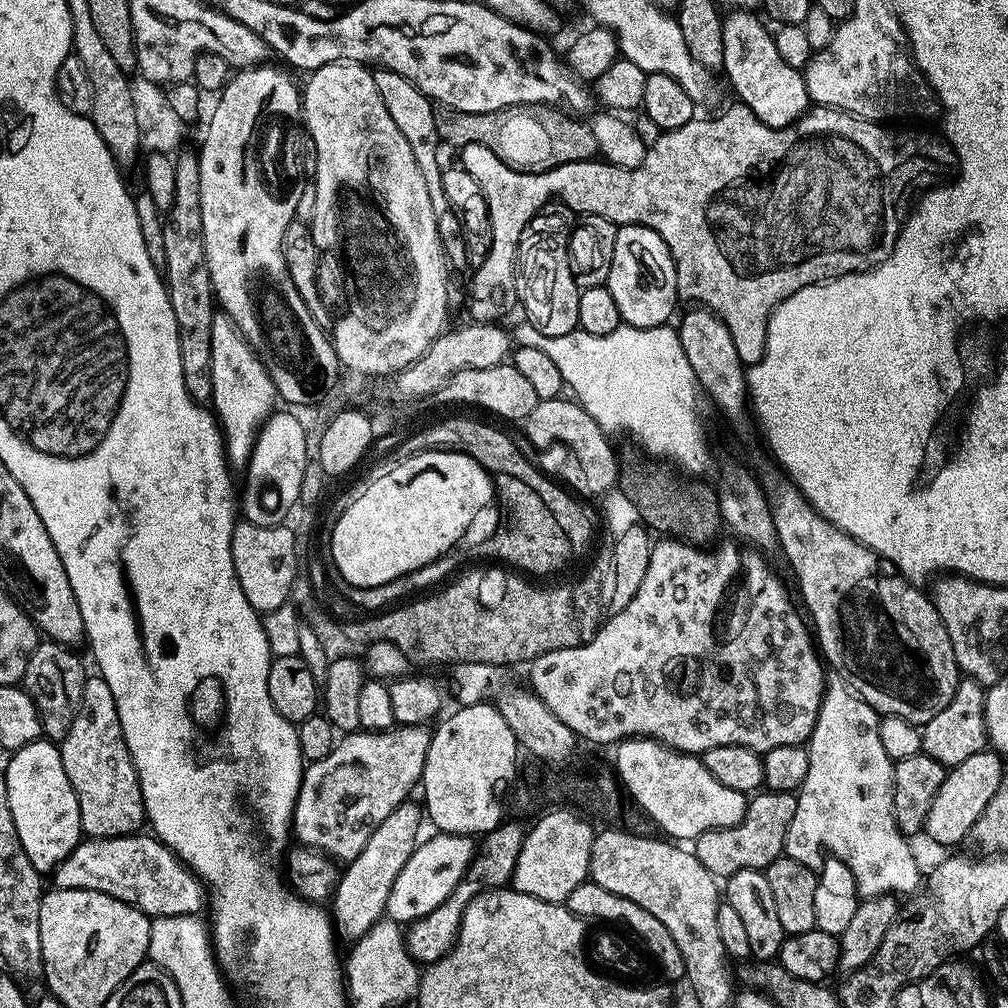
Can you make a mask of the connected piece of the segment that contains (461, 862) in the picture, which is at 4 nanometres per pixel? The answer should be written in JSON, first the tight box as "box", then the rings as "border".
{"box":[389,832,478,913],"border":[[[436,832],[432,837],[421,839],[416,845],[414,854],[410,854],[410,862],[402,866],[402,874],[394,878],[394,886],[390,890],[389,905],[405,904],[408,908],[424,908],[425,913],[438,910],[446,898],[462,882],[468,873],[468,867],[476,858],[478,844],[471,836],[455,836],[449,832]]]}

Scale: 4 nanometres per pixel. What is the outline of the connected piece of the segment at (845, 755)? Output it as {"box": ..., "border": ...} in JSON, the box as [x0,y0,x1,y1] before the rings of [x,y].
{"box":[784,683,922,900],"border":[[[829,683],[824,689],[812,737],[806,742],[810,770],[806,770],[806,782],[802,782],[796,797],[794,819],[790,821],[790,830],[786,830],[784,855],[794,858],[794,862],[802,862],[802,866],[816,870],[822,863],[820,851],[825,848],[828,856],[837,856],[842,862],[846,862],[846,866],[850,866],[854,874],[856,893],[865,900],[875,896],[897,894],[896,892],[915,893],[921,887],[922,872],[920,876],[916,856],[908,845],[911,844],[909,837],[900,831],[894,818],[892,809],[894,761],[888,757],[882,741],[878,739],[880,716],[847,684],[835,683]]]}

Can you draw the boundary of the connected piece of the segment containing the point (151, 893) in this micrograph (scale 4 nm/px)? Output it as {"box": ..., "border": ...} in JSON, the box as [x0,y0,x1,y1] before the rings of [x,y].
{"box":[50,834,206,918],"border":[[[147,834],[148,836],[104,836],[101,840],[81,839],[80,844],[74,850],[70,850],[70,854],[64,859],[57,868],[51,873],[50,879],[53,880],[53,885],[56,888],[65,888],[66,890],[98,890],[102,894],[110,894],[110,898],[118,898],[118,902],[126,902],[132,908],[137,908],[149,918],[158,916],[194,916],[201,910],[200,907],[205,907],[206,904],[206,889],[200,880],[186,865],[179,860],[178,857],[168,849],[163,842],[156,839],[155,835]]]}

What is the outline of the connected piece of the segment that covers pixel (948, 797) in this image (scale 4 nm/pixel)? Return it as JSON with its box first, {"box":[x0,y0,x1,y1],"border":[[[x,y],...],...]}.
{"box":[924,750,1006,844],"border":[[[985,750],[966,758],[966,762],[953,764],[947,769],[942,786],[938,786],[938,794],[934,794],[934,802],[930,802],[930,812],[926,814],[924,832],[936,844],[956,844],[959,840],[969,839],[974,822],[986,810],[990,798],[998,790],[998,782],[1006,775],[1005,761],[995,751]]]}

